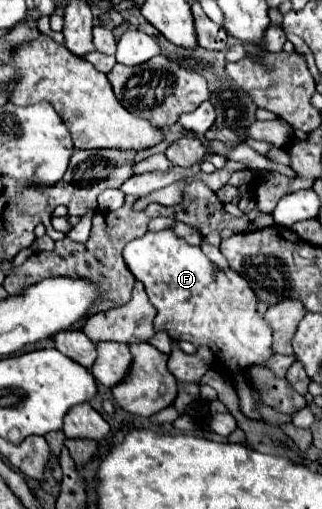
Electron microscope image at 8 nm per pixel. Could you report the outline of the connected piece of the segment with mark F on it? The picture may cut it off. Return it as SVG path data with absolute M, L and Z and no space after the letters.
M147 231L143 237L129 241L123 249L123 259L135 279L145 285L149 301L157 309L155 331L167 331L171 339L211 349L213 359L233 377L241 413L249 419L261 419L257 411L261 391L247 381L245 371L251 367L265 367L275 351L271 347L273 331L257 311L259 299L249 283L231 267L215 267L201 247L189 245L173 231Z

